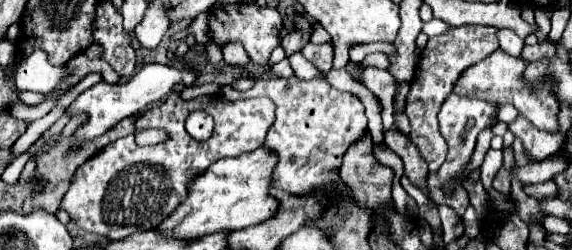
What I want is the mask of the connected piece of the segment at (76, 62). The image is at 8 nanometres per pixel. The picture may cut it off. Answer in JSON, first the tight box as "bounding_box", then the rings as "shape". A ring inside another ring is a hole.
{"bounding_box":[56,54,120,92],"shape":[[[80,54],[80,56],[72,58],[66,66],[76,68],[76,76],[72,76],[72,80],[68,80],[68,84],[62,84],[60,88],[56,88],[56,92],[62,90],[62,88],[74,86],[76,82],[80,82],[90,72],[100,72],[102,78],[108,80],[108,82],[118,82],[120,80],[120,76],[116,76],[116,72],[112,72],[112,68],[110,68],[110,64],[106,60],[90,60],[86,54]]]}

